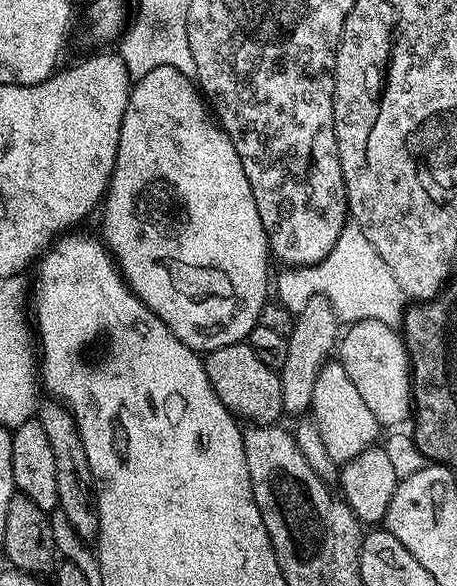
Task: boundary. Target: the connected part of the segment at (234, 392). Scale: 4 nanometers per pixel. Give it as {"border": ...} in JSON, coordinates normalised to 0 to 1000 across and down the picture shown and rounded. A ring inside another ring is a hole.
{"border":[[[540,584],[488,590],[468,601],[451,601],[444,608],[451,642],[479,686],[512,710],[536,720],[597,727],[619,710],[619,666],[615,664],[615,643],[600,630],[567,618],[567,604],[549,597]]]}

